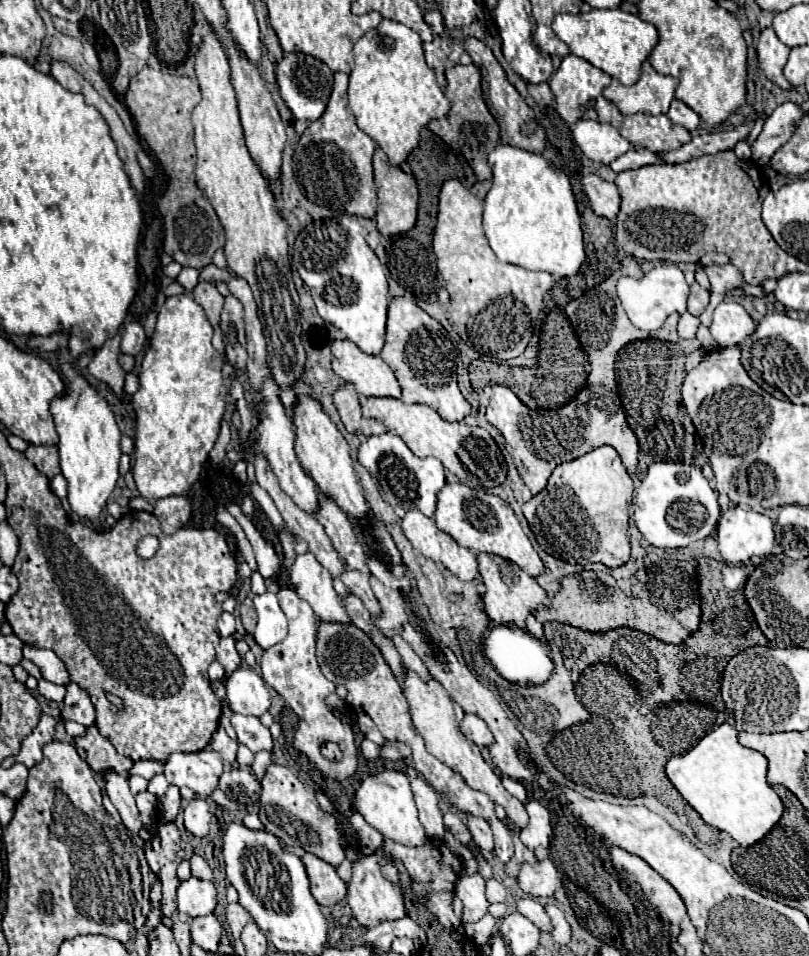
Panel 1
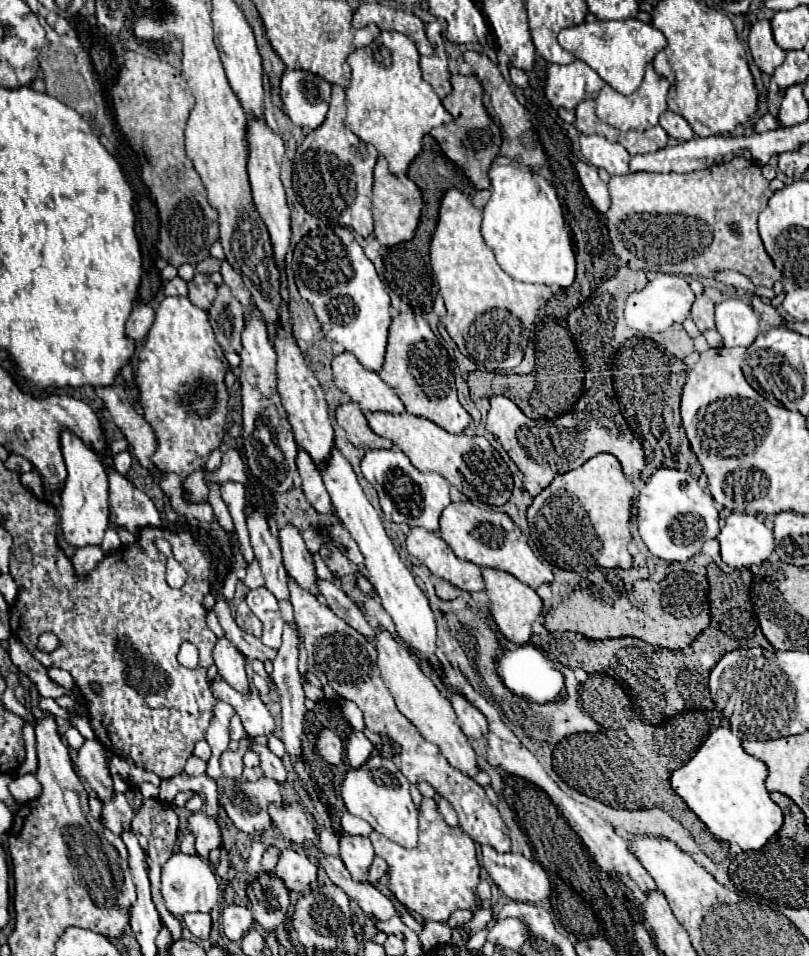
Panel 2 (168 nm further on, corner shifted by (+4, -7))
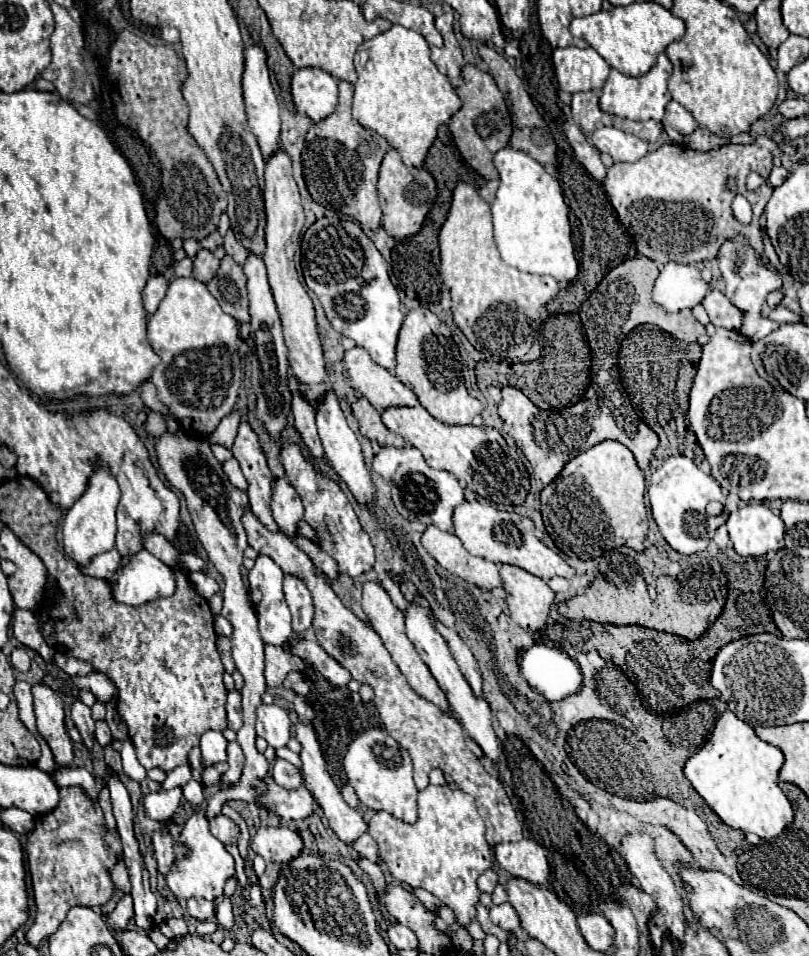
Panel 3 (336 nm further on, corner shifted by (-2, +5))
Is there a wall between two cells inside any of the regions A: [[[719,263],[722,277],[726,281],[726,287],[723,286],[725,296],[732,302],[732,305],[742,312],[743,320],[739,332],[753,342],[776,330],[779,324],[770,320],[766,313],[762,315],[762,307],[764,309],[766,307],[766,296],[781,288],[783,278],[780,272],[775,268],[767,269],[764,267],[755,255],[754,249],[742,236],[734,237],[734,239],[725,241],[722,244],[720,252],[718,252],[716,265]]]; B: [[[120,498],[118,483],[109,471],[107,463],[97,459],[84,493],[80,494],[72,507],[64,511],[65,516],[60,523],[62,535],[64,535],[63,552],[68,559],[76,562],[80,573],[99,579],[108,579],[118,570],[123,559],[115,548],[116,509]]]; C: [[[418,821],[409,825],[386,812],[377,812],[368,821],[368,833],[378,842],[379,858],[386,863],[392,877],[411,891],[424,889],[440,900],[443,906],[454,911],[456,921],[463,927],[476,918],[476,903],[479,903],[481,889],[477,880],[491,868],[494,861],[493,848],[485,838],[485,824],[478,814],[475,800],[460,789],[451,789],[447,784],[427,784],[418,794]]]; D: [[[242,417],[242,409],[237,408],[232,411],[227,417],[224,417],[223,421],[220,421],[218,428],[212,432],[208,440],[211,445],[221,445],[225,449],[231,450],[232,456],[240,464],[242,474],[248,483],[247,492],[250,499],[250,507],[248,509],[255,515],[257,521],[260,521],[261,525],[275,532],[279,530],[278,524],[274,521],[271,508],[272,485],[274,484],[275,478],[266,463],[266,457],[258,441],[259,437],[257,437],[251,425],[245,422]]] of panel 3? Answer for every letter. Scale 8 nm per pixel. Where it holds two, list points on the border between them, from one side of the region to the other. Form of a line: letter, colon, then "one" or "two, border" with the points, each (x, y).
A: one
B: two, border (114, 548), (112, 547), (107, 551), (100, 552), (88, 562), (78, 566)
C: one
D: two, border (243, 420), (236, 429), (231, 449)

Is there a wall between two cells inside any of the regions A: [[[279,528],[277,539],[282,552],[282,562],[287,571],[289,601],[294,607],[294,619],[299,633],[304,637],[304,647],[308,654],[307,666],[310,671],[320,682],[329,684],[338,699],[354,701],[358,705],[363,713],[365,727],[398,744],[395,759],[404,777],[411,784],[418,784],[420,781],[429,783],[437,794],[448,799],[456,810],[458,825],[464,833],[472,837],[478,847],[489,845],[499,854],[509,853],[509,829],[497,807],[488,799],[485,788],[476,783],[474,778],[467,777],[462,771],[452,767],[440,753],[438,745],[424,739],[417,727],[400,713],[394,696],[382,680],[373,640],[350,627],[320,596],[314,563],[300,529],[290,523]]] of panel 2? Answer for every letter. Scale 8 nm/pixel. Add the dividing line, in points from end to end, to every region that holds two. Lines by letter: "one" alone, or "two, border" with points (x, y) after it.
A: two, border (287, 574), (303, 588), (319, 595)

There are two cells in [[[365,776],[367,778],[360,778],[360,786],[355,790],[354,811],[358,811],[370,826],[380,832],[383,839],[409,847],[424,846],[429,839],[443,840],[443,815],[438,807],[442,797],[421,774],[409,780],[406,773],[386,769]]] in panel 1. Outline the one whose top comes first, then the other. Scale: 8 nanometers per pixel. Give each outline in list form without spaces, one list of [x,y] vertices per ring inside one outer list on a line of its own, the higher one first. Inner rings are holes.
[[[386,769],[375,775],[366,774],[365,776],[367,778],[360,778],[360,786],[355,790],[354,811],[358,811],[370,826],[373,826],[377,832],[380,832],[383,839],[392,840],[392,842],[409,847],[420,847],[428,843],[429,839],[427,838],[426,831],[424,831],[422,823],[419,822],[419,813],[407,774],[397,772],[394,769]]]
[[[419,773],[414,780],[410,780],[410,784],[419,813],[419,822],[422,823],[427,838],[442,841],[445,829],[443,815],[438,807],[441,795]]]

